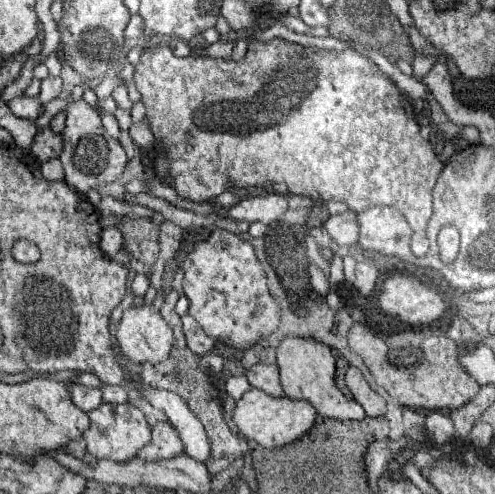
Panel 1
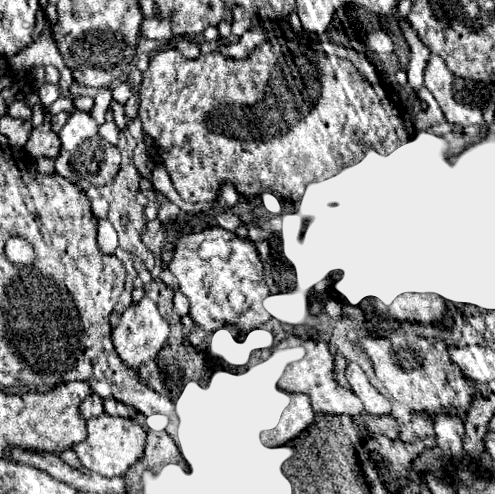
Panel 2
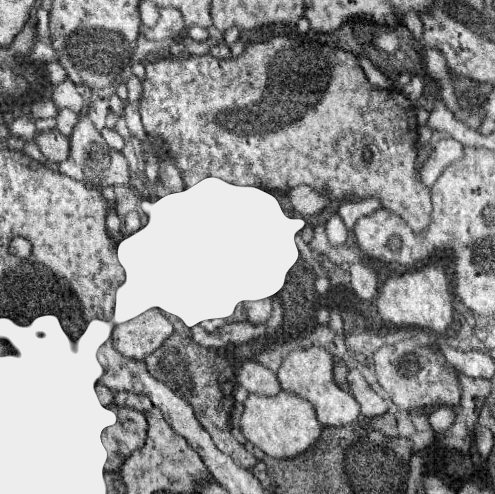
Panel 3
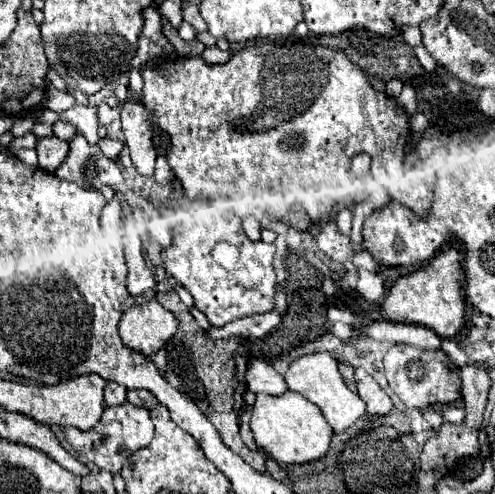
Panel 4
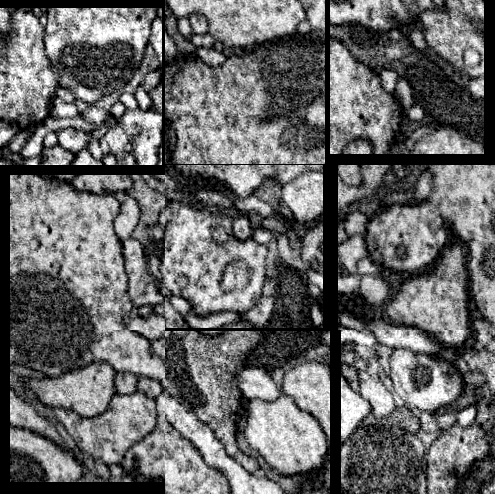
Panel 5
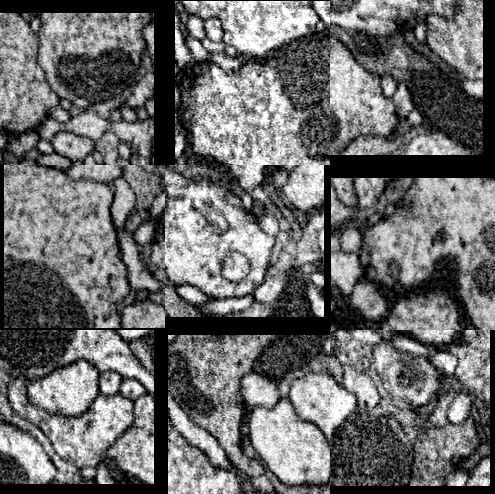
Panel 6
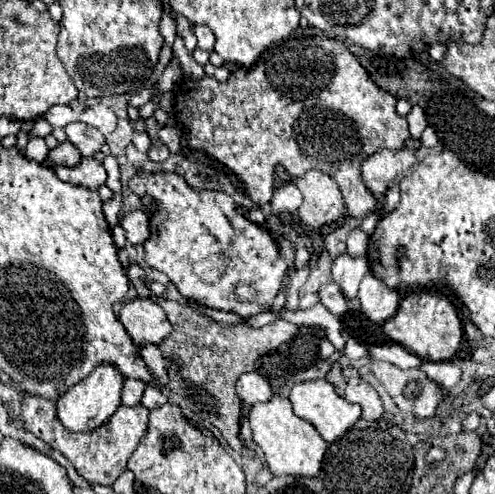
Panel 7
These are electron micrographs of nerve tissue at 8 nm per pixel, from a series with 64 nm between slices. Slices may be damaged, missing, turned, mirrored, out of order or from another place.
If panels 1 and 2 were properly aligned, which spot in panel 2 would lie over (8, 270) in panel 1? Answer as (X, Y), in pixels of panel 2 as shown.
(7, 275)

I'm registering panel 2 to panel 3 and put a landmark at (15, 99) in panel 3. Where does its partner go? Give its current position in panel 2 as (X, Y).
(13, 101)

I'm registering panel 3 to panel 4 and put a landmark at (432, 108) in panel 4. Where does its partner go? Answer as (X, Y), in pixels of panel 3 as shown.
(438, 106)

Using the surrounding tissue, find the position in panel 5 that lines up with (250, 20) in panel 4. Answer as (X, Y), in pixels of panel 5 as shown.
(251, 17)

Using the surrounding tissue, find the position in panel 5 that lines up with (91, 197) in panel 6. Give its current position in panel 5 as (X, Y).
(96, 209)

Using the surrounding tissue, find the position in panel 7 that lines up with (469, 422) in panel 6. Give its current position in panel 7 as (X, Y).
(472, 430)

